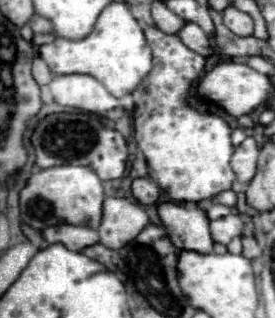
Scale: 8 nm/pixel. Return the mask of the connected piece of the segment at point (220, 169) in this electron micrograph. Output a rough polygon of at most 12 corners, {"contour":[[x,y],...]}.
{"contour":[[146,26],[134,138],[178,202],[234,184],[232,128],[188,104],[206,60]]}

